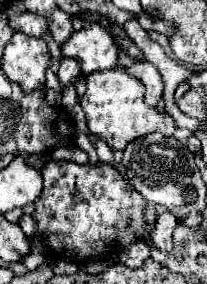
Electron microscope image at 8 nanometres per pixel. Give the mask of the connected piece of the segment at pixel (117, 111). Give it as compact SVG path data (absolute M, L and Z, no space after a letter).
M125 68L93 72L87 76L87 92L81 98L81 108L85 112L87 128L93 136L105 140L111 150L125 150L135 138L147 136L151 132L161 132L165 138L173 136L175 122L171 116L157 112L143 102L143 84L133 78Z

